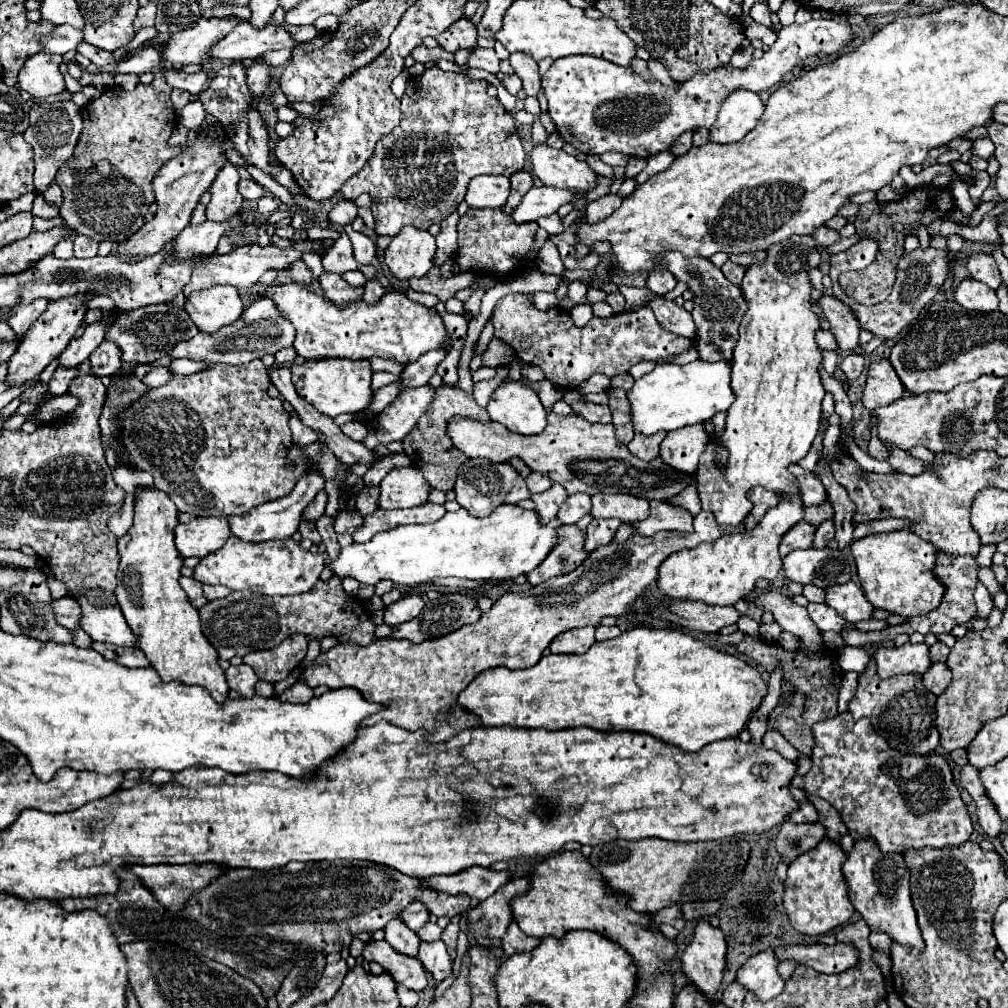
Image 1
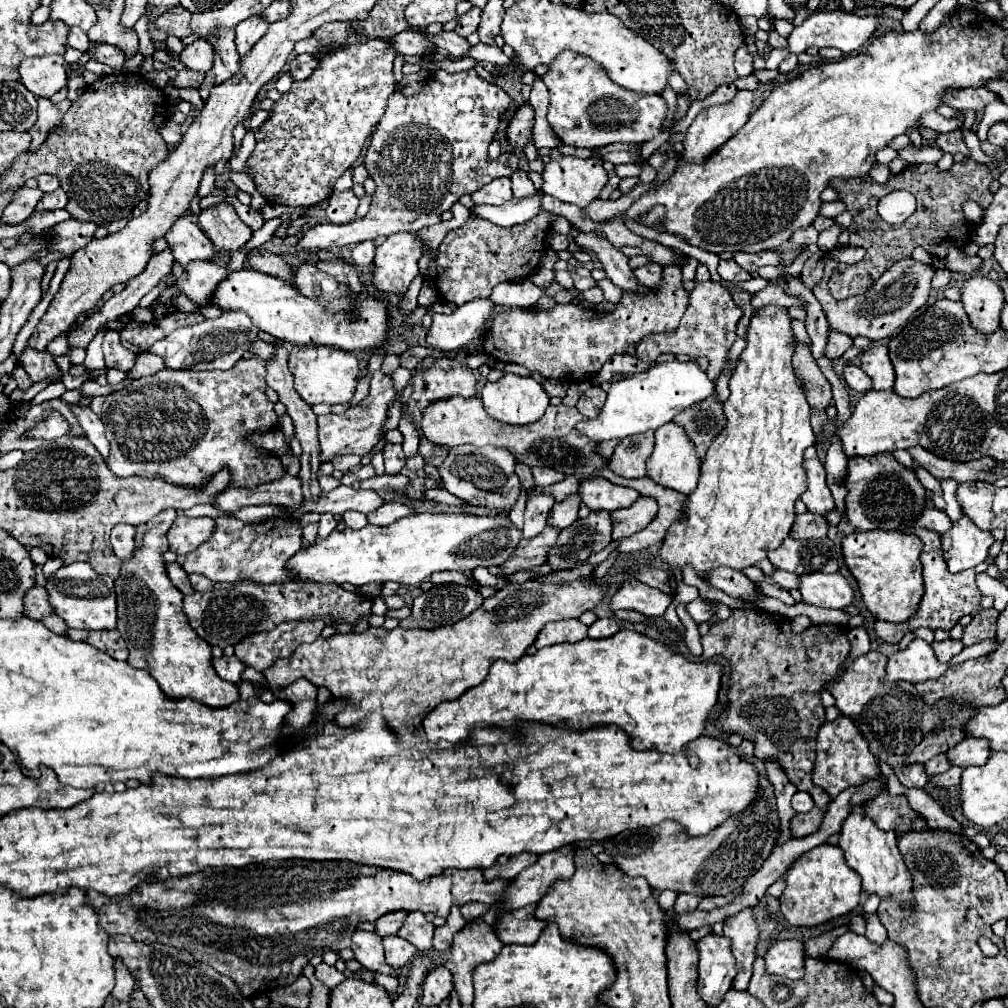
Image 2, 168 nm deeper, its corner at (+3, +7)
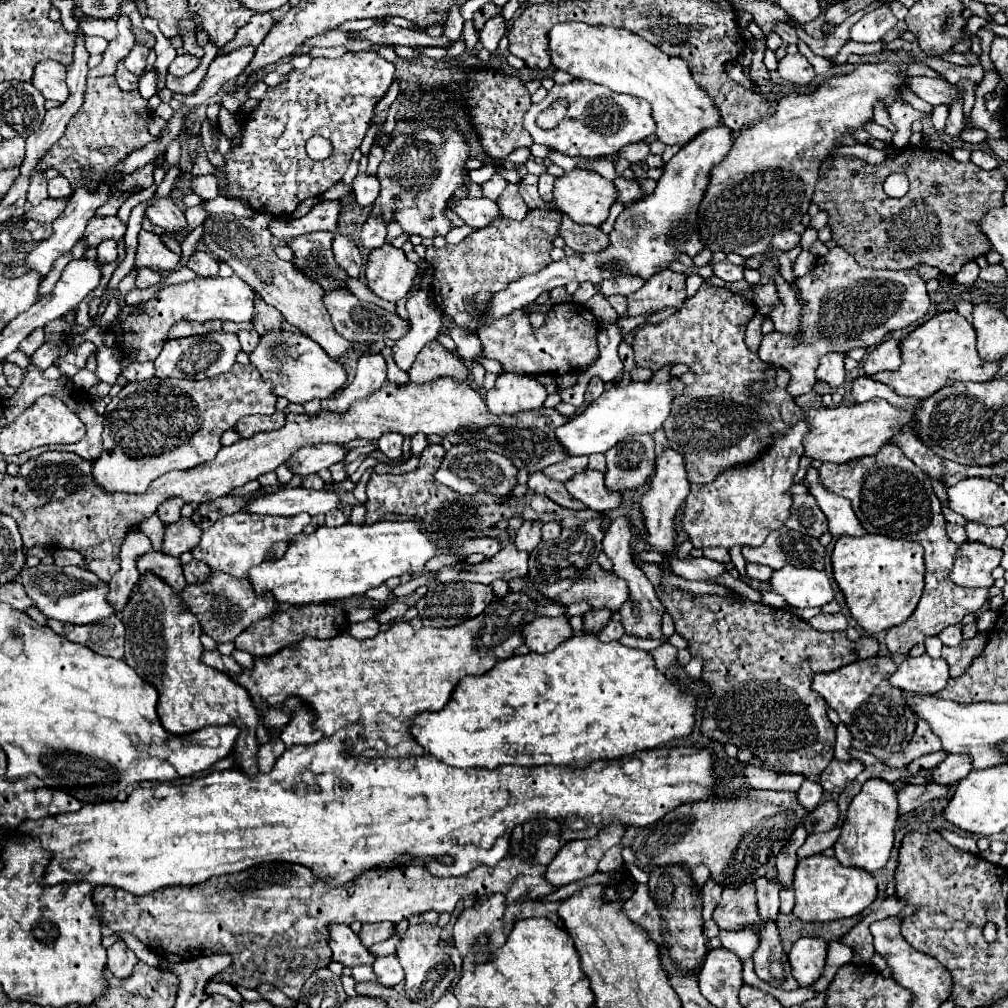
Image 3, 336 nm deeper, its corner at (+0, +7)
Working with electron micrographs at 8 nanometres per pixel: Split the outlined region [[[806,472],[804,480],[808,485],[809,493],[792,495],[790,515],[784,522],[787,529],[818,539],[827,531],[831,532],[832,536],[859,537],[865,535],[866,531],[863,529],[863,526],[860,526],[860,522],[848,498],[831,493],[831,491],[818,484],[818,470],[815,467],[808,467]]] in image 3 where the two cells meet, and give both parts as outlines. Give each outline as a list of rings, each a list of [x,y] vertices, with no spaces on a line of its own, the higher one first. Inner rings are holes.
[[[808,467],[804,477],[808,490],[817,499],[817,504],[828,520],[828,532],[832,536],[854,536],[859,537],[866,534],[863,526],[855,515],[848,498],[831,493],[825,487],[818,484],[818,470],[815,467]]]
[[[811,493],[792,495],[790,515],[784,525],[796,533],[818,539],[828,531],[828,520]]]

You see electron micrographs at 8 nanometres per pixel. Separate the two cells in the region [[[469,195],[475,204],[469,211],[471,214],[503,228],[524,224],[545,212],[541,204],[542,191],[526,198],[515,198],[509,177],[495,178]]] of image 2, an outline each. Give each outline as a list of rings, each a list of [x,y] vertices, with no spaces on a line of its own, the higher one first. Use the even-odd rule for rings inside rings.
[[[495,178],[469,195],[475,205],[500,205],[508,202],[513,198],[510,178]]]
[[[536,191],[534,195],[526,198],[515,198],[500,205],[475,205],[470,213],[484,218],[497,226],[508,228],[517,224],[524,224],[528,220],[545,212],[541,200],[544,197],[542,191]]]

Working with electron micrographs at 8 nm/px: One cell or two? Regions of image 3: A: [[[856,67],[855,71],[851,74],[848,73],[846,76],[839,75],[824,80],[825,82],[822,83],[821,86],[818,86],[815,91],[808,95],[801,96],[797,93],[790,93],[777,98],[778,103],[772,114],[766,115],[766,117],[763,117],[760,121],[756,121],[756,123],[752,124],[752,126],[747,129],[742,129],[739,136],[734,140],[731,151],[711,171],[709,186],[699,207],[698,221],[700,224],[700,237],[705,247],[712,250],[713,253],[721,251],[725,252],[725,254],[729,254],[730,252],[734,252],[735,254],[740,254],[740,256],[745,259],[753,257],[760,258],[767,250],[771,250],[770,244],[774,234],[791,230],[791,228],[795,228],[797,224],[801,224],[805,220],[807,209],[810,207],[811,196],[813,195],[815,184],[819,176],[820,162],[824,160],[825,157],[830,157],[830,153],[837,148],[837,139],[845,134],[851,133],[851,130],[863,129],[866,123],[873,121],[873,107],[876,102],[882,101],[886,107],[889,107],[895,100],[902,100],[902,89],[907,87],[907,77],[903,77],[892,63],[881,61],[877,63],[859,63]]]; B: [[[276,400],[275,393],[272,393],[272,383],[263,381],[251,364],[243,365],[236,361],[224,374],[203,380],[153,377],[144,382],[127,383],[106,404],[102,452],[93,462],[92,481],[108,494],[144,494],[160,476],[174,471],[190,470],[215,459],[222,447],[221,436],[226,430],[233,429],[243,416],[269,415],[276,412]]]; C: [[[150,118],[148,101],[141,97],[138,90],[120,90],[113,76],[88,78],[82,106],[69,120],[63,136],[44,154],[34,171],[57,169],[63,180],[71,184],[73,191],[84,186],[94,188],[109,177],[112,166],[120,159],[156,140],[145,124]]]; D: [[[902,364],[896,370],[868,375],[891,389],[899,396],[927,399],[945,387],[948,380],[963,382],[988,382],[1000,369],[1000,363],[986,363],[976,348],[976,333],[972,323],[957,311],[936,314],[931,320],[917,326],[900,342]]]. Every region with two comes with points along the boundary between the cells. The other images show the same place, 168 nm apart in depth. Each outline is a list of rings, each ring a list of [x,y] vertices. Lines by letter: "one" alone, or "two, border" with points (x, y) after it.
A: one
B: one
C: one
D: one

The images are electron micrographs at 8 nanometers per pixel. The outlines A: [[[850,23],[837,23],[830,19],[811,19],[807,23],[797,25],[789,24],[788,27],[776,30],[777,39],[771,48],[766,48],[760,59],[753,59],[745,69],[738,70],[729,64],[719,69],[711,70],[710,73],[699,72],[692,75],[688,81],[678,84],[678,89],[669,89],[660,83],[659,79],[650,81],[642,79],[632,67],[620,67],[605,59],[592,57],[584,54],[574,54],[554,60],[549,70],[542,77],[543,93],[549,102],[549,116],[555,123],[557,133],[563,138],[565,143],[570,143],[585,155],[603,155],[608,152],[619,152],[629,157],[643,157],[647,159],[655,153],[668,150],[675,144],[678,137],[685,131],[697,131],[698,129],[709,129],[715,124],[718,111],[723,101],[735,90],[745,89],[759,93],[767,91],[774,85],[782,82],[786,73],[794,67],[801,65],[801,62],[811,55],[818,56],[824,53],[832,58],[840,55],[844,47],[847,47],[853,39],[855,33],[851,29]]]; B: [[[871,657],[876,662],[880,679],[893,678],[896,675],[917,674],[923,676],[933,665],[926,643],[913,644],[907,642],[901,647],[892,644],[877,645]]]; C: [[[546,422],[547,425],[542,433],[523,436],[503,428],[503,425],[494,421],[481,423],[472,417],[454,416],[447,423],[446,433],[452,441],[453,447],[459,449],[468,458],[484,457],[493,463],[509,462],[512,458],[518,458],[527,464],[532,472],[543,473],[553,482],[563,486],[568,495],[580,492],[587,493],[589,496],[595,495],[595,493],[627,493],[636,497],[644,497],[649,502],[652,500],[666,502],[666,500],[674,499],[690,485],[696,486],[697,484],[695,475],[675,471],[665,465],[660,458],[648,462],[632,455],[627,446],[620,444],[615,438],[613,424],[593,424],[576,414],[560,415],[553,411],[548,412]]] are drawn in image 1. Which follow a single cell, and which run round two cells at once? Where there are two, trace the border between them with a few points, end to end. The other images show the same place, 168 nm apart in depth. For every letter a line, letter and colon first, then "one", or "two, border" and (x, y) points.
A: one
B: one
C: one

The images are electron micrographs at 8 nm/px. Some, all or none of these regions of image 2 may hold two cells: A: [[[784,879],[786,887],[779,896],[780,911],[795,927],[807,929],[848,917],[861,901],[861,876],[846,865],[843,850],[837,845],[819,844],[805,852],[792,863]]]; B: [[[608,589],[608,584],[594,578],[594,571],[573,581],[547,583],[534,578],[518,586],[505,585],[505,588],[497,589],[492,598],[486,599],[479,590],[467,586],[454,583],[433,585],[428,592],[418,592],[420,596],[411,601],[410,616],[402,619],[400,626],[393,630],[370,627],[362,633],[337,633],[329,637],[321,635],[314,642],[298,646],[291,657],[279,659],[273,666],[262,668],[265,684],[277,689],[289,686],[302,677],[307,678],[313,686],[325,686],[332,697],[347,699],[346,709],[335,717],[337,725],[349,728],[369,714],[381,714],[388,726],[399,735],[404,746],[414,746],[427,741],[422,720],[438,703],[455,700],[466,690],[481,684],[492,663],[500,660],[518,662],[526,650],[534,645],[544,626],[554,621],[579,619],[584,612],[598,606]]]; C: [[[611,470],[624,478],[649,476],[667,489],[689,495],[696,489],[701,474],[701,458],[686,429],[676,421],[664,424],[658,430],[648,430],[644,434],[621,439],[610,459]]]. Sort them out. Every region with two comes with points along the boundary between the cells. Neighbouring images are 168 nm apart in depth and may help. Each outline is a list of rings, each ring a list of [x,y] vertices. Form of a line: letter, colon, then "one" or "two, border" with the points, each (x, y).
A: one
B: two, border (485, 599), (476, 609), (451, 624), (435, 628), (405, 628), (400, 626)
C: two, border (655, 430), (654, 445), (645, 466), (647, 474)

